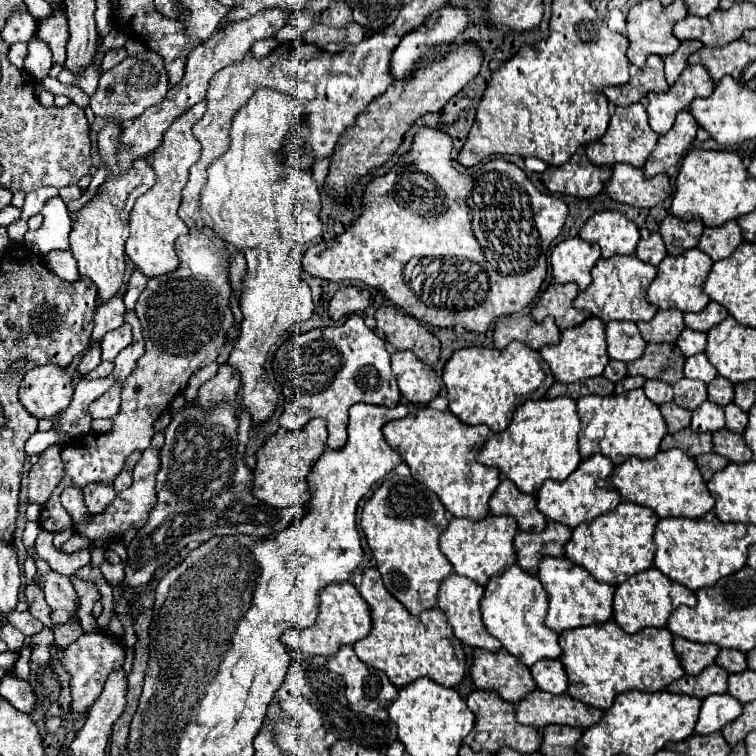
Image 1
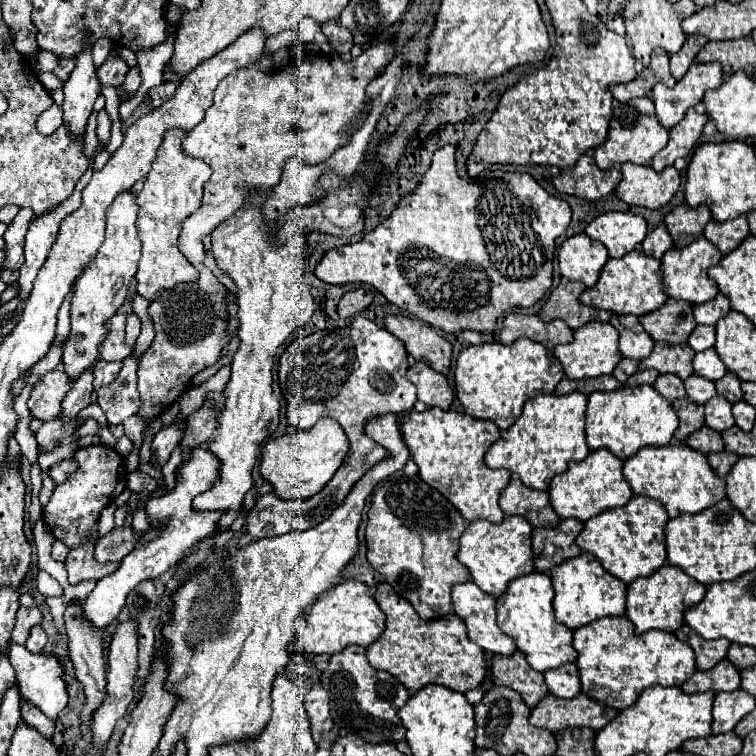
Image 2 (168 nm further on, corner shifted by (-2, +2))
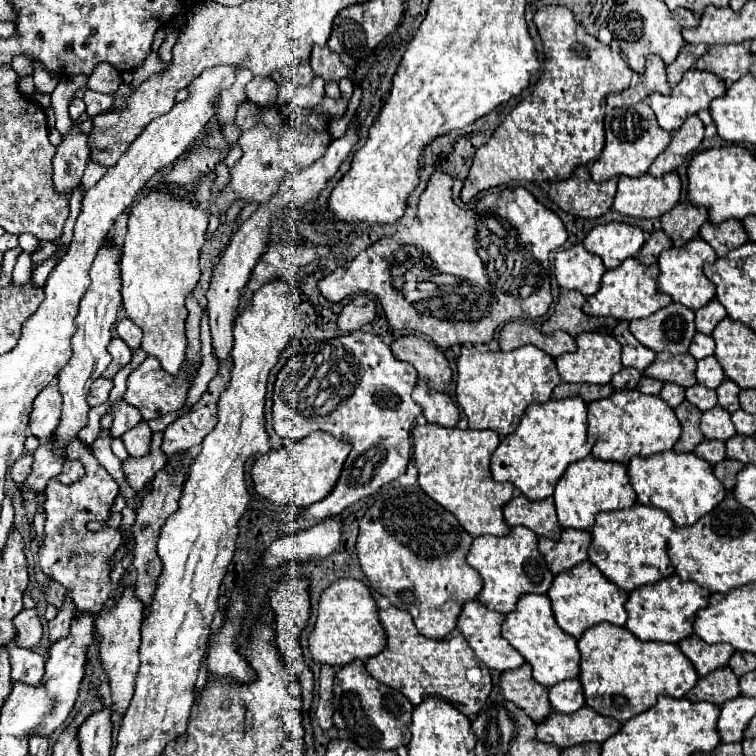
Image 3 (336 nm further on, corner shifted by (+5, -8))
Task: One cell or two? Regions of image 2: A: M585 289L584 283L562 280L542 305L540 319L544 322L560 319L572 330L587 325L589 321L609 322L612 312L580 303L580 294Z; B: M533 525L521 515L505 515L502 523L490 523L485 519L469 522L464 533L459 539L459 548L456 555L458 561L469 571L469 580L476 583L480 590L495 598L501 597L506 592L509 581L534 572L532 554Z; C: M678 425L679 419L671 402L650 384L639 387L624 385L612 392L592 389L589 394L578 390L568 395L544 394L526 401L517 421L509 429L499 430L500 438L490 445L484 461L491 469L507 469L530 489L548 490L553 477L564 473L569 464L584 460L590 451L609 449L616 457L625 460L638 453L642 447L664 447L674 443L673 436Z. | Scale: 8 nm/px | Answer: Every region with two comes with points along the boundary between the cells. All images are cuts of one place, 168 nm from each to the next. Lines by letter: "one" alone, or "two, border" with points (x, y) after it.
A: one
B: one
C: two, border (587, 394), (584, 412), (584, 439), (589, 451)

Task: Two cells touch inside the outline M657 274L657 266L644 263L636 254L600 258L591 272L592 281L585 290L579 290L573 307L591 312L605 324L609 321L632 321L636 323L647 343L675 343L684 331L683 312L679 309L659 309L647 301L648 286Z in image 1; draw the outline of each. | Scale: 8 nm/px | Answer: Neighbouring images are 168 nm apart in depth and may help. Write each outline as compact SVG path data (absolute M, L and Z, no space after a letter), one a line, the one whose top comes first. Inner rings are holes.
M636 254L600 258L591 272L592 281L585 290L579 290L573 307L591 312L605 324L609 321L650 321L659 311L658 306L647 301L648 286L657 274L657 266L644 263Z
M659 309L652 320L636 322L647 343L675 343L684 331L683 312L679 309Z

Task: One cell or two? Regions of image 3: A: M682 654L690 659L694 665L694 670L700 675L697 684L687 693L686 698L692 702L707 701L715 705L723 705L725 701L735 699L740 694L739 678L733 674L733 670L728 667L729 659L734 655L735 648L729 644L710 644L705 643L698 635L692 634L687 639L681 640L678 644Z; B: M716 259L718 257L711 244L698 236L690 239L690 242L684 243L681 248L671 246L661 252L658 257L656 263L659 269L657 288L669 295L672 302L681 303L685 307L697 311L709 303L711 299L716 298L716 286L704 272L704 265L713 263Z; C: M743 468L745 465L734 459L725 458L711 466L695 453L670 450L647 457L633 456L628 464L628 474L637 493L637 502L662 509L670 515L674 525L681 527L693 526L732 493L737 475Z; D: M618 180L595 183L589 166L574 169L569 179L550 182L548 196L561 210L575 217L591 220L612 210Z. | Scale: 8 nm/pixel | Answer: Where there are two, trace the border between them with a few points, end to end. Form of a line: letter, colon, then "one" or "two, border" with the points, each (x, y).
A: two, border (727, 666), (715, 668), (700, 677)
B: one
C: two, border (713, 466), (714, 476), (728, 493)
D: one

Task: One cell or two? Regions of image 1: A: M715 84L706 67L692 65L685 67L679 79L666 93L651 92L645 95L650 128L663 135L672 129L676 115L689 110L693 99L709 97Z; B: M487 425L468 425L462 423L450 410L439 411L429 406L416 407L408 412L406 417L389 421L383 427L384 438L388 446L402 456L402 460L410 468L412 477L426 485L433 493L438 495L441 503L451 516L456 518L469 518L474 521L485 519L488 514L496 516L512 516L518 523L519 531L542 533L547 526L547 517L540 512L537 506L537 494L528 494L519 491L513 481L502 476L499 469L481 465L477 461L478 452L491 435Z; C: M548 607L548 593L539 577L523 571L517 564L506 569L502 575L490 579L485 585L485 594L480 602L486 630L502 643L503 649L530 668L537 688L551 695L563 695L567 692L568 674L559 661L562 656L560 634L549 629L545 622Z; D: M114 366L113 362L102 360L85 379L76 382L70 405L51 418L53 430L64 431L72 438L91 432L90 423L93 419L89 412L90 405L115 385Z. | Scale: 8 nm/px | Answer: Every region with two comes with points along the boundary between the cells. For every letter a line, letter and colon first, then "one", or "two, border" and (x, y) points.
A: one
B: two, border (502, 476), (495, 491), (489, 498), (488, 506), (491, 513)
C: two, border (558, 659), (544, 658), (529, 667)
D: two, border (112, 375), (109, 374), (104, 377), (91, 379), (85, 378)

